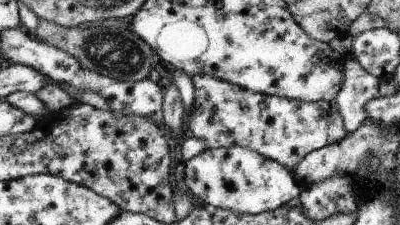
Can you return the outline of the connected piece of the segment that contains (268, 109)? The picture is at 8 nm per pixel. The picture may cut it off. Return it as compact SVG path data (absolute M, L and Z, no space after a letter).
M194 75L192 82L195 86L196 100L194 101L194 108L188 115L190 119L189 129L195 138L203 141L206 149L229 146L251 148L263 157L272 159L293 172L296 165L308 153L325 147L329 143L338 142L347 134L336 100L311 103L301 100L295 101L281 96L263 95L239 87L237 84L206 75Z

